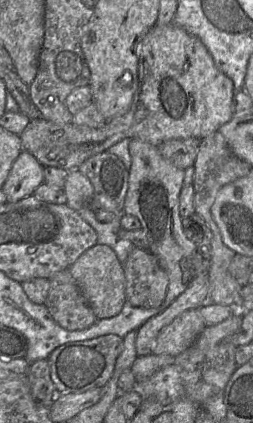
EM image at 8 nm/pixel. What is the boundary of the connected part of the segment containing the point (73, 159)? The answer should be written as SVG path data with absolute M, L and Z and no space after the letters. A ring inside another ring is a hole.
M173 23L155 25L138 44L138 56L139 87L126 114L112 118L98 128L73 123L59 125L42 118L34 119L19 136L22 148L44 167L52 166L72 171L91 156L107 151L122 139L136 138L156 146L172 139L202 140L232 119L232 101L236 92L234 83L216 66L212 55L198 37Z

